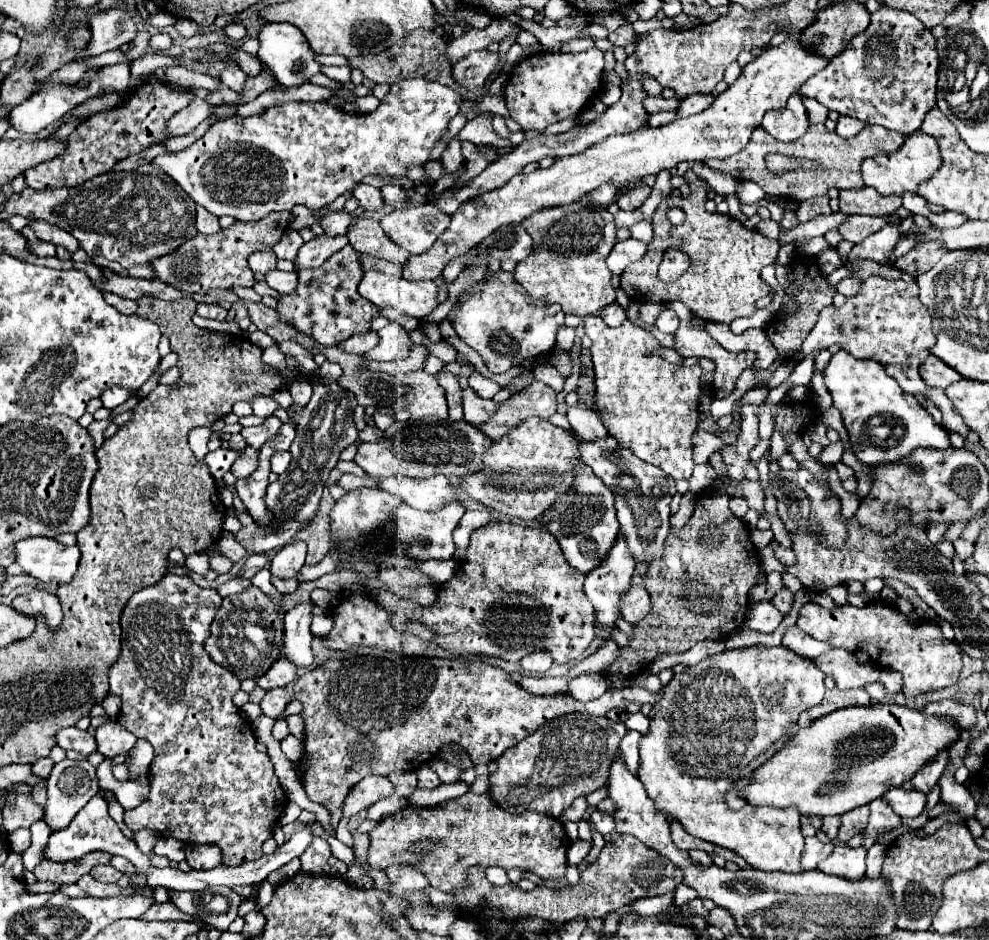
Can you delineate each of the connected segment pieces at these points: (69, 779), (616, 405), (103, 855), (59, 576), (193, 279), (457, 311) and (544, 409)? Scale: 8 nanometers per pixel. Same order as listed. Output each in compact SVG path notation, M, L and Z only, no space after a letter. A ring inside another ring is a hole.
M63 760L57 762L51 776L47 778L47 808L45 808L45 824L51 832L63 830L69 826L73 816L97 794L99 784L95 776L95 768L87 760Z
M599 316L585 318L585 332L591 338L591 356L595 370L595 410L621 448L629 448L637 458L659 466L673 480L689 480L693 472L691 436L699 420L699 394L701 394L701 368L671 364L659 356L659 340L631 322L619 328L609 328Z
M91 852L83 858L69 862L41 862L35 866L33 874L39 882L57 882L57 884L75 884L97 864L111 864L113 854L109 852Z
M27 538L15 544L17 564L33 578L49 584L71 582L81 552L77 546L67 548L51 538Z
M271 212L259 222L235 222L231 228L219 230L217 234L199 232L171 254L165 254L163 258L155 258L155 262L151 262L151 268L155 270L155 280L167 282L169 286L175 286L177 290L183 290L187 294L207 294L207 290L213 288L251 288L255 284L255 276L247 264L247 258L253 252L277 244L289 222L289 212ZM189 284L199 284L199 288L189 288Z
M495 272L483 282L479 294L461 296L449 312L457 336L483 358L493 374L507 372L523 360L553 352L555 334L565 324L565 314L559 304L535 302L509 272Z
M533 382L523 392L513 394L507 402L497 406L495 416L481 426L481 430L493 438L505 438L519 422L525 422L531 416L551 418L557 412L557 394L543 382Z

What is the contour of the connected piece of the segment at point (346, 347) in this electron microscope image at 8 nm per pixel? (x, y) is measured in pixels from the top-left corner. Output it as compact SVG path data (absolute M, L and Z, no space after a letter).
M370 330L364 334L351 336L351 338L348 338L341 343L341 348L347 353L362 356L364 353L373 349L378 343L379 337L377 333Z

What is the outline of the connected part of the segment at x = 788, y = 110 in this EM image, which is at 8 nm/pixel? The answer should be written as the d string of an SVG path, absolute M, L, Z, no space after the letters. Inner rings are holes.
M795 94L789 98L785 108L767 112L761 128L781 142L791 142L801 138L809 128L809 120L807 120L807 112L801 96Z

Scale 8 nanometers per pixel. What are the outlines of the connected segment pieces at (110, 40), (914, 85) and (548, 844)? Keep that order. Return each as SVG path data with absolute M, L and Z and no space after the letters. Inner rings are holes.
M123 8L101 10L89 16L89 26L93 38L89 42L89 48L83 54L79 54L79 60L99 56L109 50L117 50L137 36L135 20Z
M881 6L871 14L867 30L855 36L819 74L801 86L799 94L811 96L827 110L879 124L901 134L921 128L925 114L935 106L937 84L937 38L909 12Z
M467 792L441 808L405 806L379 822L369 836L369 864L373 868L387 870L389 866L409 864L425 874L429 884L441 892L467 888L469 882L463 880L463 870L471 866L519 868L537 874L543 880L559 880L561 886L565 886L565 854L571 840L567 838L563 824L545 814L503 812L487 794Z

